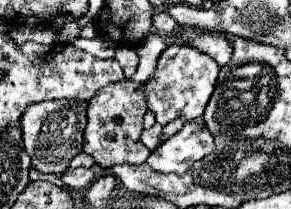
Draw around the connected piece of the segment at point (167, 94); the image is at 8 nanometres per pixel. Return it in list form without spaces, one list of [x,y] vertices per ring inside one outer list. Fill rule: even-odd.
[[[170,44],[160,54],[154,74],[144,82],[144,100],[148,102],[148,110],[154,112],[156,122],[162,126],[176,118],[194,120],[196,116],[202,116],[216,86],[218,72],[220,66],[204,52],[192,46]]]

